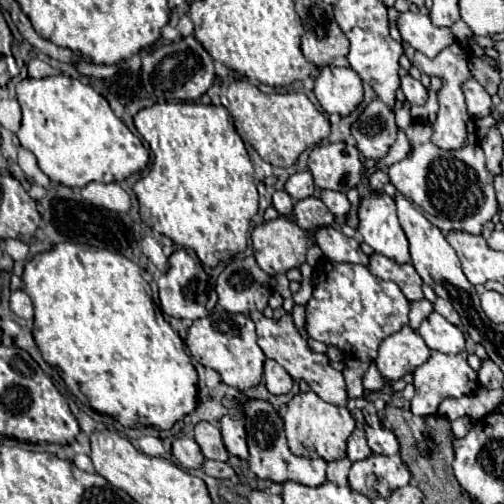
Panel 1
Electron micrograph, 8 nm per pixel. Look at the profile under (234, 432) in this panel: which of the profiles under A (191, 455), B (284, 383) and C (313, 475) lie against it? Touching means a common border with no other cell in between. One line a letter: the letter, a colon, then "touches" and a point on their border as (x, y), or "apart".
A: apart
B: apart
C: touches (245, 438)

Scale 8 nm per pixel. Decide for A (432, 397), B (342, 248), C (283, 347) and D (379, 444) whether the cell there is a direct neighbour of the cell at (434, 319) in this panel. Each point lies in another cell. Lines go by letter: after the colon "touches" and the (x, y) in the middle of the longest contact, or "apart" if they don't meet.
A: touches (445, 352)
B: apart
C: apart
D: apart

